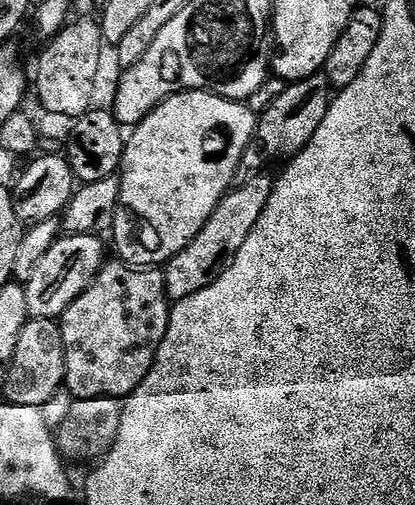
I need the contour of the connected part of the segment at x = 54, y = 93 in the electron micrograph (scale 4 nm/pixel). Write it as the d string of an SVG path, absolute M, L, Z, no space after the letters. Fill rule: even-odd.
M86 16L69 21L45 46L36 66L35 97L49 112L80 118L90 107L94 77L104 43L99 21Z

